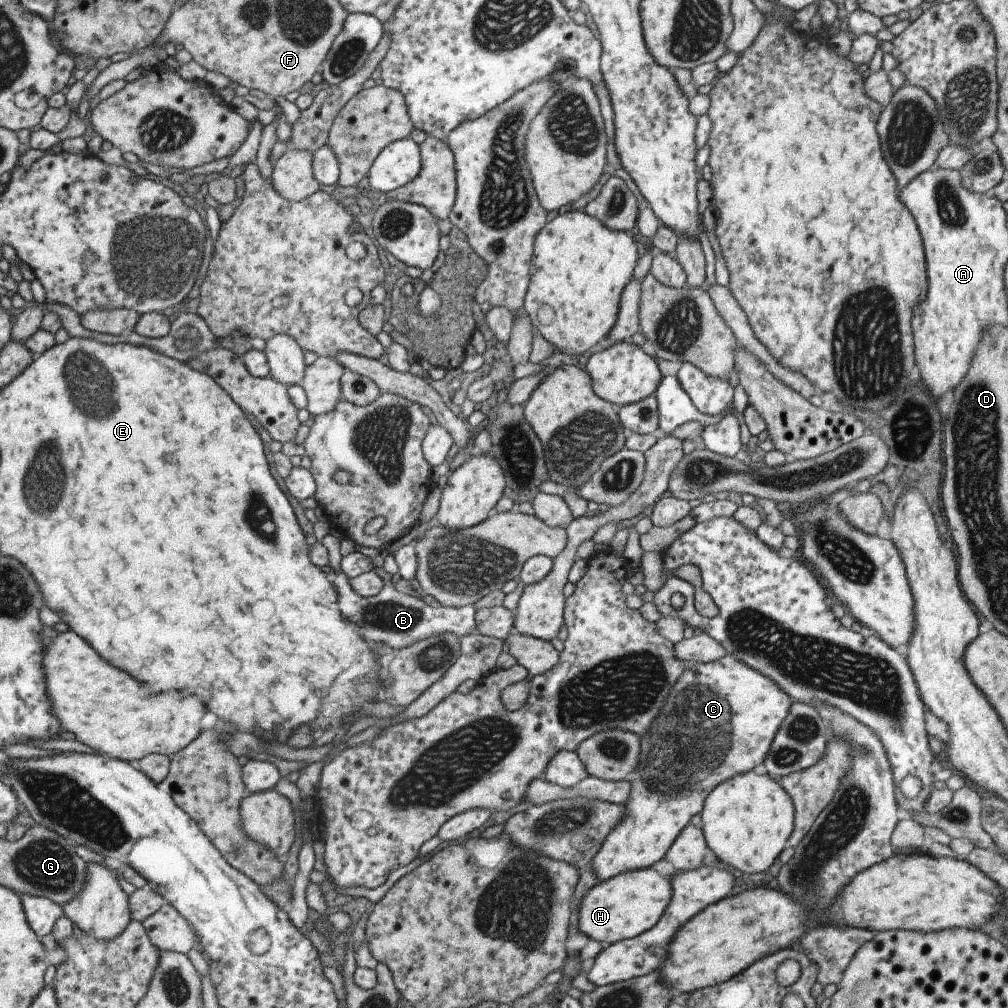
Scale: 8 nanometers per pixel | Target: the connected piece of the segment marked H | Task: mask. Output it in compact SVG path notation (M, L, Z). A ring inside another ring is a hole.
M647 867L623 872L607 880L598 881L587 890L579 902L576 932L581 932L589 940L606 946L623 939L633 938L651 928L663 914L671 898L669 877Z

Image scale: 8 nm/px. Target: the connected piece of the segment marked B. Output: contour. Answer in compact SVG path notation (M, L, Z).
M325 534L319 542L327 548L327 558L329 558L327 565L333 570L333 574L328 577L335 594L337 594L337 609L347 622L357 624L357 632L359 632L359 636L363 636L363 640L383 642L383 644L399 650L413 642L423 640L423 638L435 636L435 634L451 632L455 636L463 637L475 632L475 609L471 604L459 607L429 606L418 598L401 594L391 585L391 575L385 572L381 565L373 568L373 571L383 580L382 590L367 598L357 596L357 593L353 592L349 586L349 579L339 568L342 558L339 553L340 539Z

